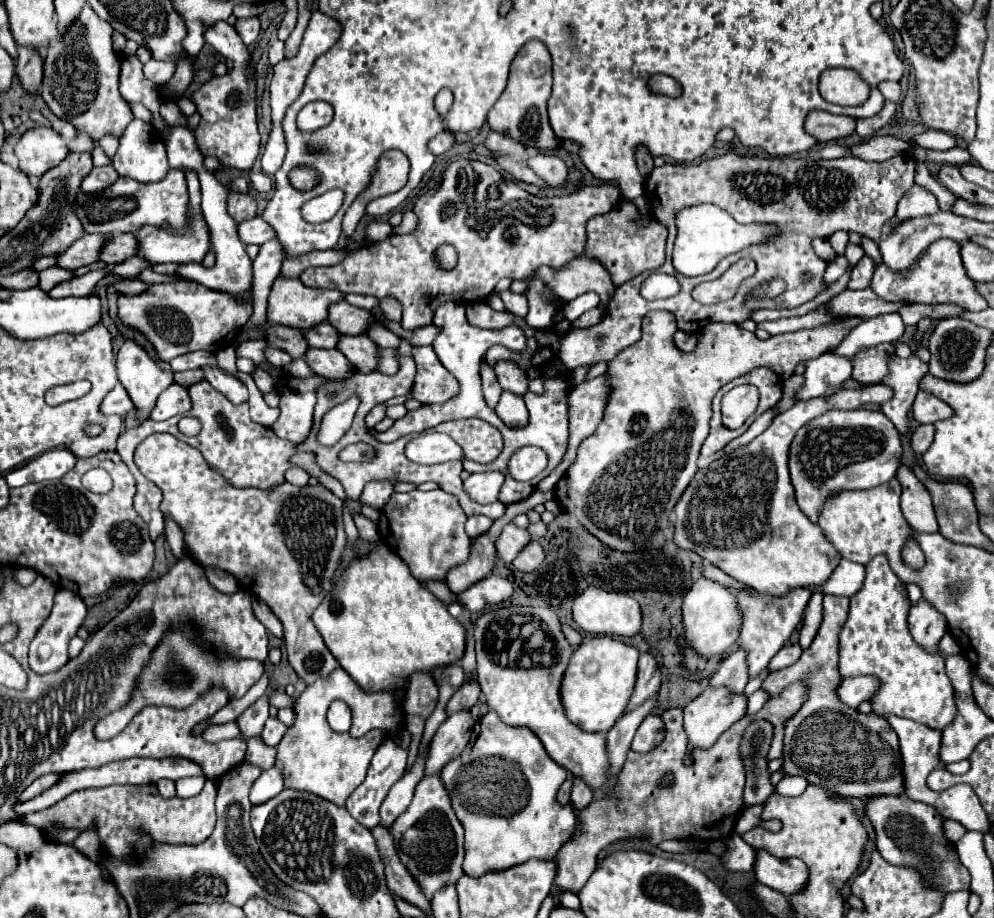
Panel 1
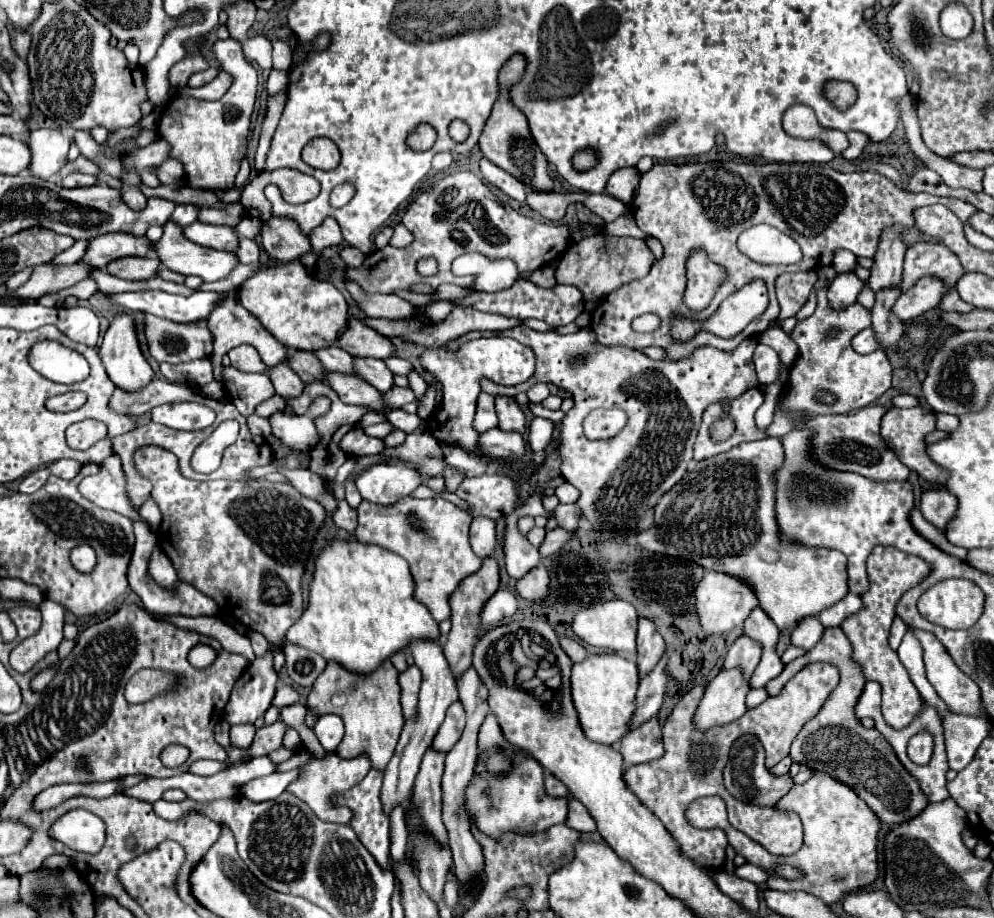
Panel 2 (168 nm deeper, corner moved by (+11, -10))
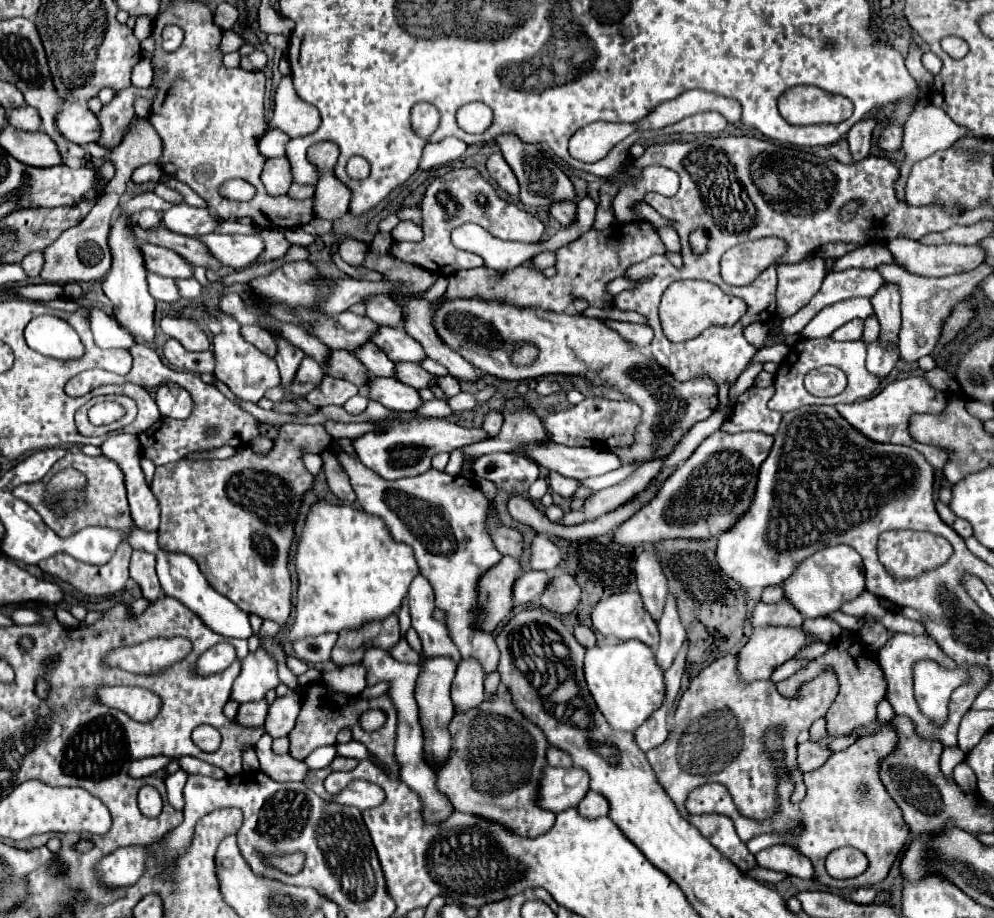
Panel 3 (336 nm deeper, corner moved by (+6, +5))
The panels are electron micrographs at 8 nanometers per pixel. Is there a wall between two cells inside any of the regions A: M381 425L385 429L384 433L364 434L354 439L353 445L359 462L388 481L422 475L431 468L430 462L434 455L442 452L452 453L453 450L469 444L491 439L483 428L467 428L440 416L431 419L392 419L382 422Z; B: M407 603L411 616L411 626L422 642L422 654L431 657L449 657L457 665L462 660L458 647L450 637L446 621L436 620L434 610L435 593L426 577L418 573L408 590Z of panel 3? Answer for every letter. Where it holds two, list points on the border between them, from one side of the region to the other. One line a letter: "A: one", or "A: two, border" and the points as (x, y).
A: one
B: one

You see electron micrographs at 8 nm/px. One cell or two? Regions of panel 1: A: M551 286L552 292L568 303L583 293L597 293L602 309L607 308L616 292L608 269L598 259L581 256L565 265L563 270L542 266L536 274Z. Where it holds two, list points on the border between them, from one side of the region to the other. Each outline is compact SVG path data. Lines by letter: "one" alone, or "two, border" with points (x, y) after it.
A: one

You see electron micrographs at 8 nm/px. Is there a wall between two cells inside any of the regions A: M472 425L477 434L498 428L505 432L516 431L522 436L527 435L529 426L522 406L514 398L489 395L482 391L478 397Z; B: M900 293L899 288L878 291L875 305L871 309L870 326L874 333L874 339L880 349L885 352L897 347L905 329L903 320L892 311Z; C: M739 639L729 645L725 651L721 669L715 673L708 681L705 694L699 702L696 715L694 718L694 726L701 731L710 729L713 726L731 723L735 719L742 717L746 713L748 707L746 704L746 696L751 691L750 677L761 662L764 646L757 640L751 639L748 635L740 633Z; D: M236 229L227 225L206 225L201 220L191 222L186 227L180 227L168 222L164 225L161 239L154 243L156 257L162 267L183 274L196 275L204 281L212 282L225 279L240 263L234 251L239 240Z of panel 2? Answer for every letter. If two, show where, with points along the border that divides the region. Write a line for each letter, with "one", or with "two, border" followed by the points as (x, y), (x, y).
A: two, border (495, 396), (493, 402), (498, 427)
B: one
C: two, border (721, 668), (738, 666), (743, 676), (749, 680)
D: two, border (182, 227), (181, 233), (198, 245), (231, 250), (233, 252)

